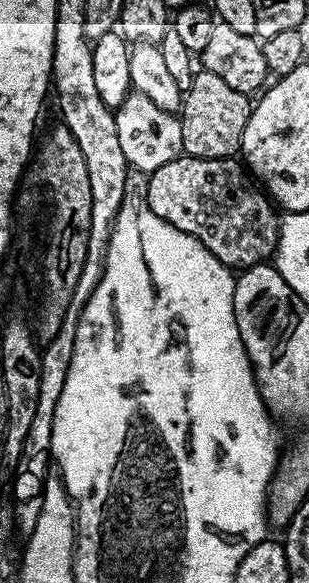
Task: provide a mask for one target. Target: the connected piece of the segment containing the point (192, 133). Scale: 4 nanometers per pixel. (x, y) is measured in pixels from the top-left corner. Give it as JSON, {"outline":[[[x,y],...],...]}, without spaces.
{"outline":[[[199,69],[182,100],[180,117],[183,151],[191,158],[235,157],[242,149],[244,124],[248,124],[251,109],[252,102],[247,95],[224,84],[220,76],[212,76],[212,72]]]}

